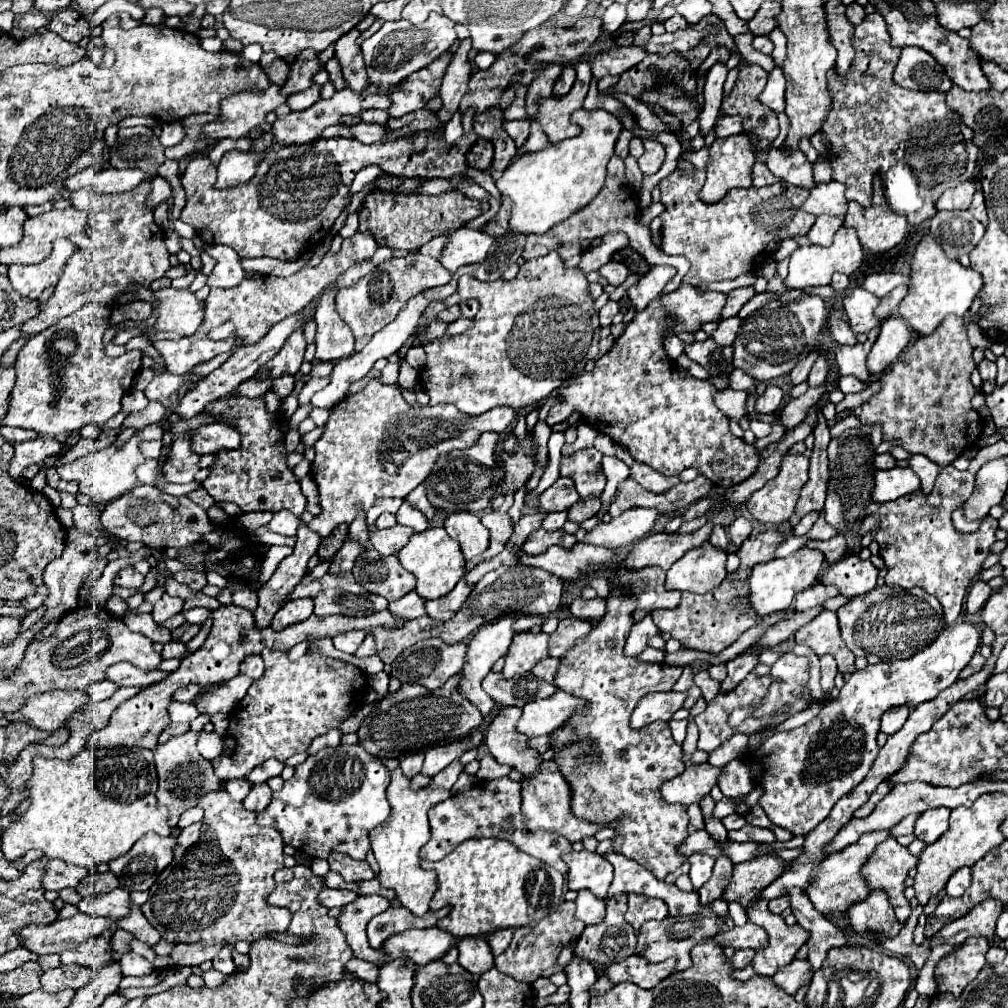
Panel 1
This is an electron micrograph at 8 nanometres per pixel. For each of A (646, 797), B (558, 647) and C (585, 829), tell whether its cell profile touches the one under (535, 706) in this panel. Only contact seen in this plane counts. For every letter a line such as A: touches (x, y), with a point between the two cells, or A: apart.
A: touches (574, 712)
B: apart
C: touches (516, 725)

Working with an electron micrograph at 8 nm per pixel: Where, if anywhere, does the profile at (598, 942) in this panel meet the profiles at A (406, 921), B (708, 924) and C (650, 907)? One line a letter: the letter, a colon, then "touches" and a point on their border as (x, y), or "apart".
A: apart
B: touches (636, 942)
C: touches (624, 916)

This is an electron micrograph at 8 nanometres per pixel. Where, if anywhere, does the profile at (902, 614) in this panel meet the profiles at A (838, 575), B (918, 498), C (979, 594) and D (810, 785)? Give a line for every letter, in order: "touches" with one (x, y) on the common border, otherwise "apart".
A: touches (864, 593)
B: touches (926, 593)
C: apart
D: touches (911, 655)

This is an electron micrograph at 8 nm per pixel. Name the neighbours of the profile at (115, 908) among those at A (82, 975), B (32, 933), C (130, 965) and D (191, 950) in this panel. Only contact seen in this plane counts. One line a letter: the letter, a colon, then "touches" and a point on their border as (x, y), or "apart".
A: apart
B: touches (97, 916)
C: apart
D: apart

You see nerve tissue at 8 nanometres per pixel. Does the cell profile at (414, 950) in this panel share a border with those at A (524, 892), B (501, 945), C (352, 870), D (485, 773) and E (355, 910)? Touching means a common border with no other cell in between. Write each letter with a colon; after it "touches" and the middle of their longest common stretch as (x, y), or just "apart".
A: touches (446, 931)
B: apart
C: apart
D: apart
E: touches (385, 954)

